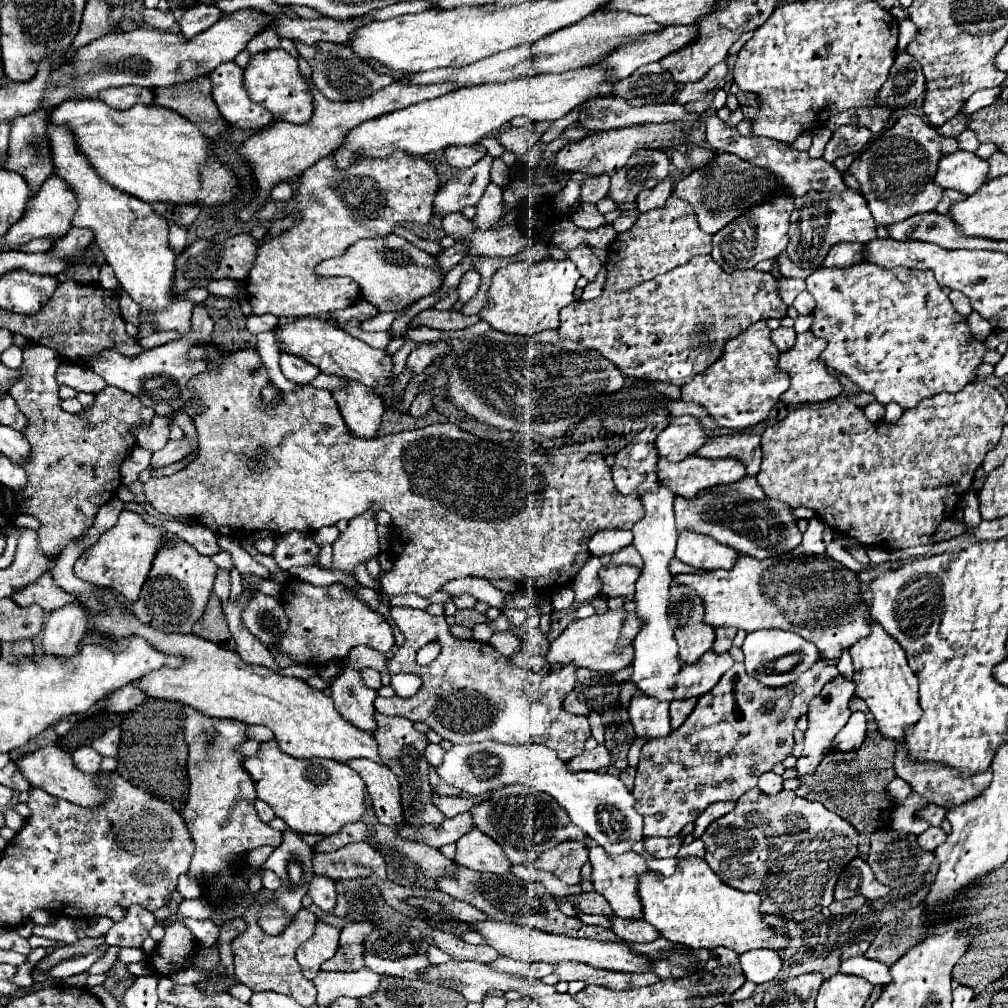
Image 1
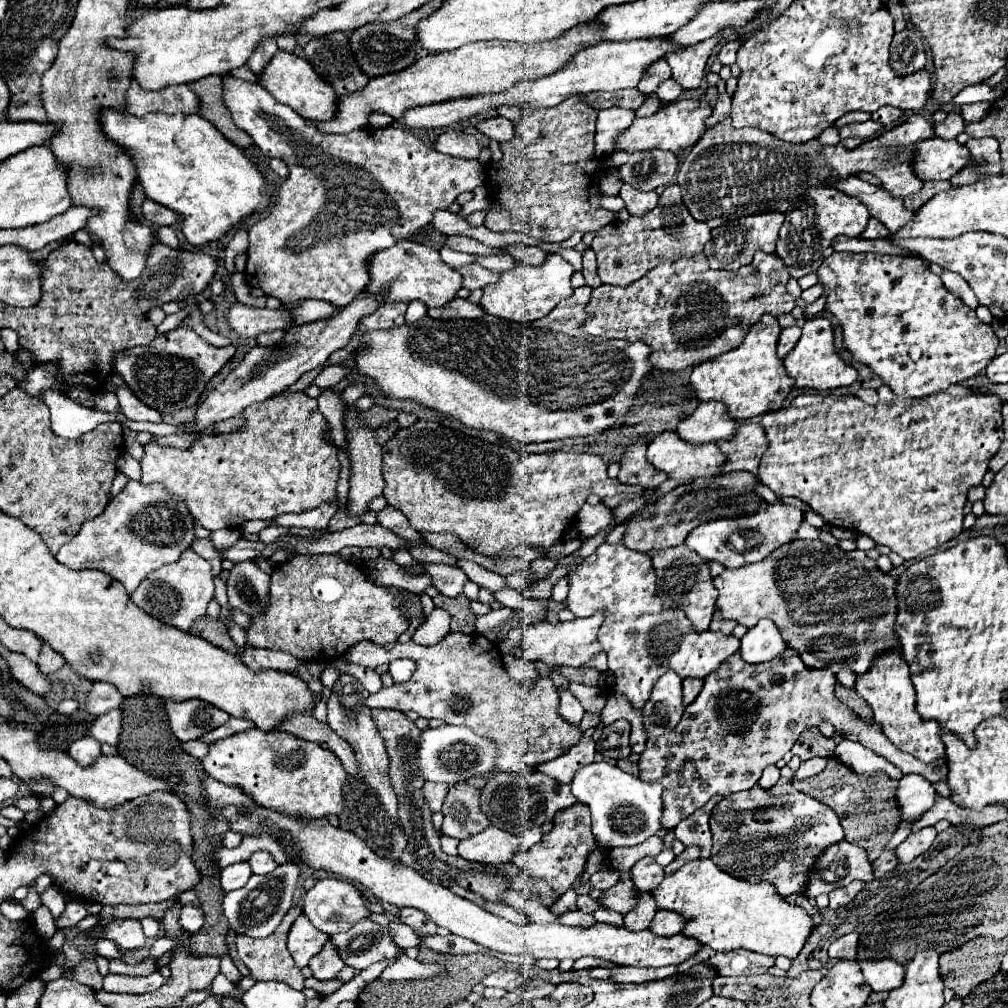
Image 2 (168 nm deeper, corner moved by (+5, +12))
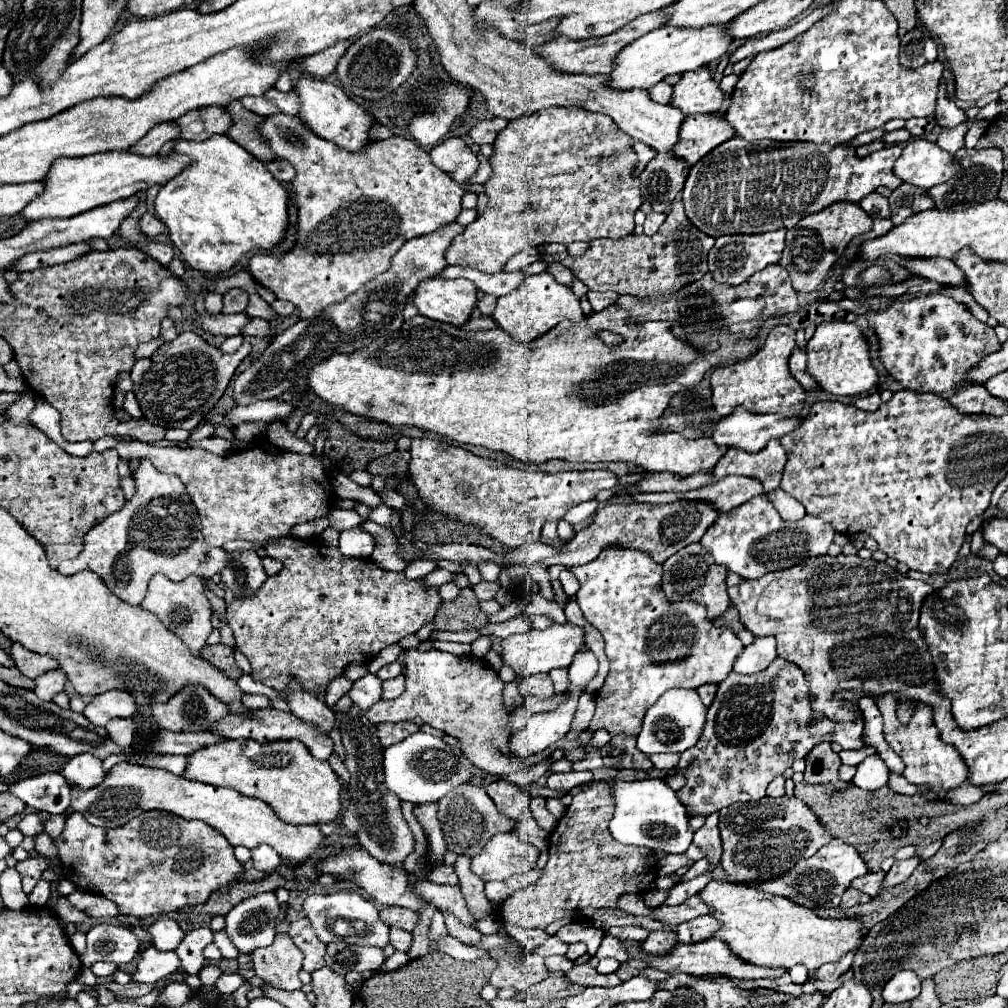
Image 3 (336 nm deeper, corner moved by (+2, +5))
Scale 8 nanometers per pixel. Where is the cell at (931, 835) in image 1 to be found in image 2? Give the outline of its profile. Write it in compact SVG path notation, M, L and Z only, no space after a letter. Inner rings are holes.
M925 827L925 829L921 829L919 833L911 833L911 835L895 849L899 863L911 863L915 857L919 857L921 853L925 853L925 851L933 845L935 837L937 837L935 827Z

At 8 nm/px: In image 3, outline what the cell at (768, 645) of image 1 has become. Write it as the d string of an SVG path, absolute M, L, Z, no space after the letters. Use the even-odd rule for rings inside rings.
M772 636L756 638L750 646L744 648L744 652L738 656L734 664L734 672L738 674L754 674L770 666L770 662L776 658L776 640Z

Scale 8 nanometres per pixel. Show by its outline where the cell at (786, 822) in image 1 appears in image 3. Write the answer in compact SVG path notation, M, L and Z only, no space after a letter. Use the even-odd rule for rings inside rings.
M764 796L758 802L738 804L720 810L722 860L720 866L730 882L766 882L786 874L798 860L810 858L824 844L834 840L818 816L798 798Z

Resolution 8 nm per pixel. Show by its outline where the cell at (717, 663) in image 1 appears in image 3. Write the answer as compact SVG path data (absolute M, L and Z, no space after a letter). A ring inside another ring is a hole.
M606 548L606 550L600 552L600 556L598 556L596 560L592 560L592 562L588 562L588 564L584 564L584 566L570 568L570 572L572 572L572 574L576 576L576 580L580 582L580 590L576 592L576 602L578 602L578 606L580 606L580 610L582 610L582 614L584 614L584 618L586 618L594 628L598 628L598 630L602 632L604 642L606 642L606 656L608 656L608 660L610 660L610 672L608 672L608 676L606 676L604 686L602 686L600 692L596 694L596 714L594 714L590 726L588 726L588 730L592 730L592 732L602 728L602 730L608 730L612 736L614 736L614 734L620 734L620 732L624 732L624 734L638 734L640 728L642 728L642 718L644 718L646 710L653 706L666 690L670 690L670 688L698 688L698 686L702 686L702 684L710 684L710 682L718 684L718 682L722 682L722 680L732 672L732 666L734 666L736 658L738 658L740 652L744 650L742 642L736 638L736 634L732 634L730 628L724 628L724 626L718 628L718 626L714 626L710 620L706 620L706 608L704 608L702 604L696 604L696 602L670 604L670 602L666 600L662 588L660 588L660 582L662 582L662 566L656 564L656 562L654 562L650 556L646 556L646 554L640 554L640 552L636 552L636 550L628 550L628 548Z

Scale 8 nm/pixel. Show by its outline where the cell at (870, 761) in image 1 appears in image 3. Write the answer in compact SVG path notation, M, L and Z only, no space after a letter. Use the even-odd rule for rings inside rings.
M800 782L796 784L794 796L806 802L836 838L842 838L844 842L852 844L858 850L858 854L866 860L870 872L878 872L882 860L894 856L898 848L906 844L930 844L934 840L940 840L952 830L960 828L962 824L974 822L976 818L980 818L980 814L994 808L994 800L988 800L990 796L972 806L954 806L944 800L896 794L888 786L876 792L864 792L858 790L854 784L848 784L846 790L832 790L830 784L816 786Z

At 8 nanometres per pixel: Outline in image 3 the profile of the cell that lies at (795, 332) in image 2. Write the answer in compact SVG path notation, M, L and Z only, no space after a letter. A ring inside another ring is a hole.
M794 348L794 352L790 354L790 360L788 360L788 366L790 366L790 374L806 388L806 390L816 390L814 386L814 378L810 378L806 374L806 352L802 348Z

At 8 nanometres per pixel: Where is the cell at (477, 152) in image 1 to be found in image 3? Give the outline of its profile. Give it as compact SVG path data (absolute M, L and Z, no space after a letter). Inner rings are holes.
M458 136L446 138L440 144L436 144L430 150L430 158L438 168L450 172L454 180L466 180L478 170L476 154Z

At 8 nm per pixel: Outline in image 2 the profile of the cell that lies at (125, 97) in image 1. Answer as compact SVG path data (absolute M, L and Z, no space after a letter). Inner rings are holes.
M131 81L127 97L127 113L143 117L147 113L199 113L199 97L187 85L171 85L161 91L143 91L135 81Z

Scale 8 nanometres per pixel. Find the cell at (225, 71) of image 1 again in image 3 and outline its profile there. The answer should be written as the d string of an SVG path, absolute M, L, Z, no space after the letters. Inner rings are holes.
M284 112L266 116L256 130L272 148L276 158L290 162L296 170L292 186L298 208L298 232L296 244L288 252L256 252L248 268L254 280L272 290L278 300L288 300L300 308L304 320L314 318L320 310L346 300L366 282L388 270L392 256L406 240L432 234L440 226L454 222L462 210L462 196L468 192L468 186L472 186L468 180L456 182L448 172L436 168L426 150L422 150L414 140L402 136L376 140L362 150L350 152L316 136L308 126L298 122L296 116Z

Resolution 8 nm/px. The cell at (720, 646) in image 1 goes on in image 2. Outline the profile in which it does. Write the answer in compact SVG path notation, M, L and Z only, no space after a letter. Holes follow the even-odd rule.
M715 611L709 629L711 629L711 631L721 631L721 633L729 635L729 633L735 629L735 623L729 621L729 619L723 619L723 617L721 617L721 611Z

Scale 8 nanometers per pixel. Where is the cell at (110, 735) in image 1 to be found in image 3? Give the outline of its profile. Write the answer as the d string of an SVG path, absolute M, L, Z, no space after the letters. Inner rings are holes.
M114 718L106 724L106 732L120 748L128 748L134 740L134 722L130 718Z

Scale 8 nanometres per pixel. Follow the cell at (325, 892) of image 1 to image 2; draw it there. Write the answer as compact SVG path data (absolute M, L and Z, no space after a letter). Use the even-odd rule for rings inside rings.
M321 879L317 885L313 885L305 897L303 897L303 915L323 933L335 935L341 931L351 929L351 923L359 923L363 919L369 919L371 911L367 907L365 895L349 881L345 879Z

